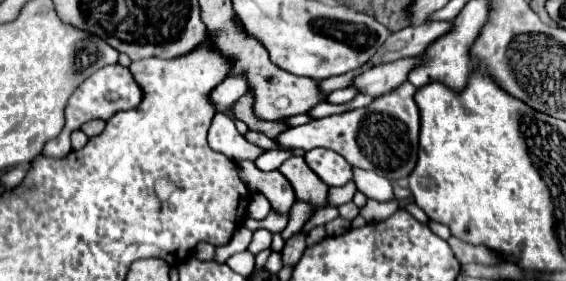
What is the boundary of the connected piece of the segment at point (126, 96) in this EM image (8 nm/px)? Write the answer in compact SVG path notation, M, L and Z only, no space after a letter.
M112 64L112 66L104 66L100 68L96 74L92 74L88 80L82 82L82 86L72 94L68 106L66 106L66 126L62 130L62 134L48 142L44 146L44 152L50 154L50 156L64 156L68 150L70 150L70 134L74 130L80 130L80 126L84 122L90 122L94 118L102 118L102 120L108 120L112 118L116 112L122 112L122 110L132 110L136 108L144 96L144 92L140 90L140 84L132 78L132 72L120 64Z

